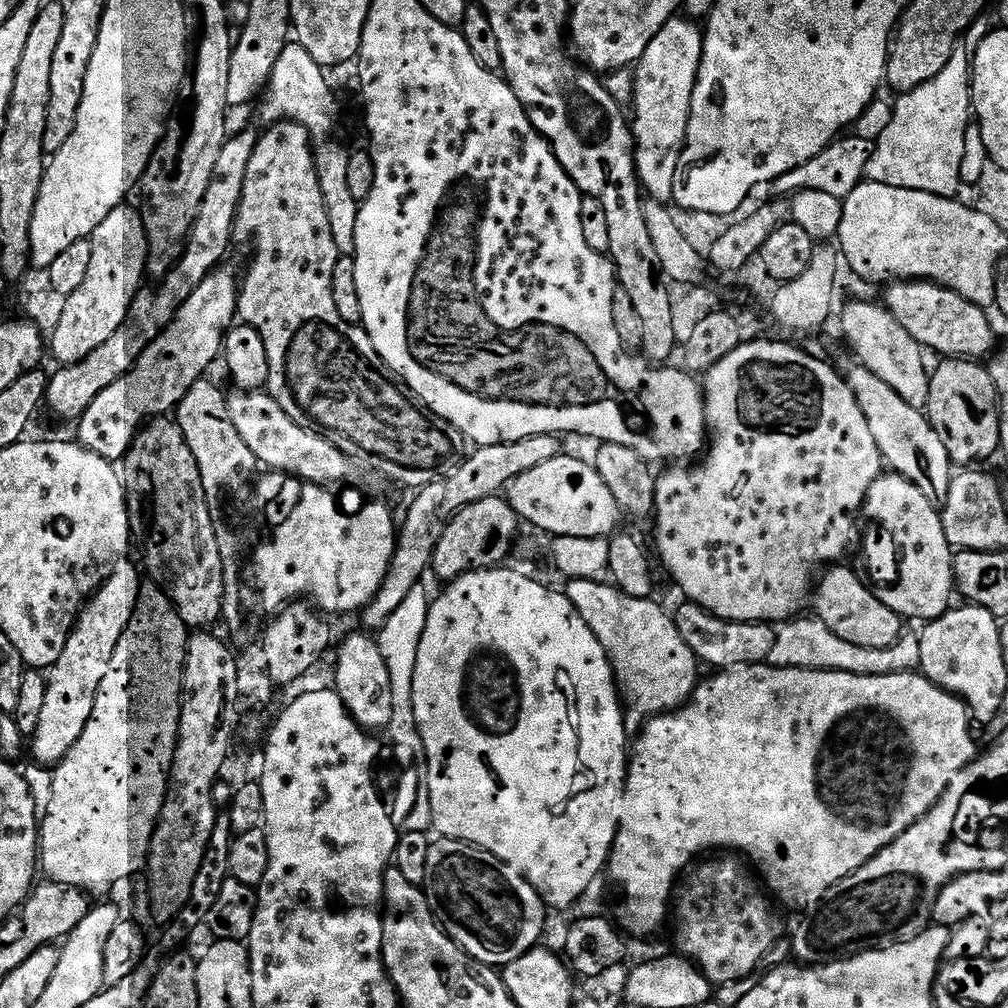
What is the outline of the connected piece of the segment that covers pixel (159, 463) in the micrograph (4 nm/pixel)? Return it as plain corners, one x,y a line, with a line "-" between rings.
157,418
141,428
122,461
125,502
128,504
129,526
135,543
144,551
144,564
153,581
164,589
180,613
184,627
208,630
224,611
223,562
219,557
214,531
214,517
208,512
204,499
198,462
187,445
186,438
175,419

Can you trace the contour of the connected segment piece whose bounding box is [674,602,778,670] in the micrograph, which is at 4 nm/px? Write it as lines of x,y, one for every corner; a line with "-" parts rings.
684,602
674,619
682,638
686,638
686,646
694,650
697,661
713,664
713,669
736,668
739,664
762,664
767,661
770,650
774,650
774,642
778,638
771,623
739,624
733,620
720,620
691,602

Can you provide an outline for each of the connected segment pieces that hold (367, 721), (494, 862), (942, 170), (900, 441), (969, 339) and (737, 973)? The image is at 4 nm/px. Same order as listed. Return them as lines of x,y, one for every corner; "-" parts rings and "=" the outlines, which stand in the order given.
363,631
348,636
335,649
336,684
334,690
342,698
346,710
354,717
357,724
365,730
372,728
387,729
391,720
390,670
382,658
382,650
375,639
372,640
=
443,838
430,843
430,858
426,861
426,882
422,885
422,891
425,898
428,899
428,905
432,913
437,916
444,932
453,940
457,946
467,954
475,963
487,964
489,966
503,966
514,962
514,958
522,958
522,954
526,954
531,948
537,947
541,943
540,935
544,932
544,912
546,913
546,905
538,893
534,890
534,886
530,886
530,882
526,878
522,878
520,872
514,872
507,868
501,860
494,858
494,854
490,854
481,848
475,848
473,844
463,844
461,840
445,840
=
982,14
979,19
972,23
967,29
962,40
957,42
946,66
930,78
930,82
922,82
914,90
903,93
899,97
900,101
895,101
892,109
890,124
886,130
874,142
875,148
872,157
866,165
865,177
879,184
886,186
898,186
902,190
922,190
926,194
935,196
946,196
949,198
957,195
960,184
962,185
962,158
964,157
964,146
966,140
966,130
974,120
972,110
972,58
971,49
982,42
982,38
988,36
992,30
987,15
=
855,367
846,372
846,383
856,396
858,406
866,418
866,426
870,426
870,434
874,434
874,442
878,442
887,467
895,475
904,476
923,492
947,492
954,475
954,465
927,415
890,390
890,386
886,386
886,382
882,382
882,378
875,376
869,368
=
897,281
886,292
884,306
920,346
948,358
987,357
996,346
987,311
931,281
=
712,858
701,859
675,885
674,903
670,908
670,924
676,927
676,933
672,936
673,942
676,943
675,951
684,959
691,960
710,983
719,986
751,976
762,962
762,958
775,945
776,940
781,939
782,932
780,920
772,909
773,901
763,891
760,893
756,889
757,877
739,859
736,859
737,861
708,859

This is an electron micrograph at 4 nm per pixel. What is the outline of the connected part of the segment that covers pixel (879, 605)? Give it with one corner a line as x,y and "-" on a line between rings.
844,566
829,567
825,571
829,572
821,580
819,577
818,583
815,585
815,619
824,623
834,634
838,634
838,638
842,638
846,642
854,642
854,646
889,648
891,644
895,644
897,640
901,639
901,616
890,611
863,579
860,581
850,569
840,567

